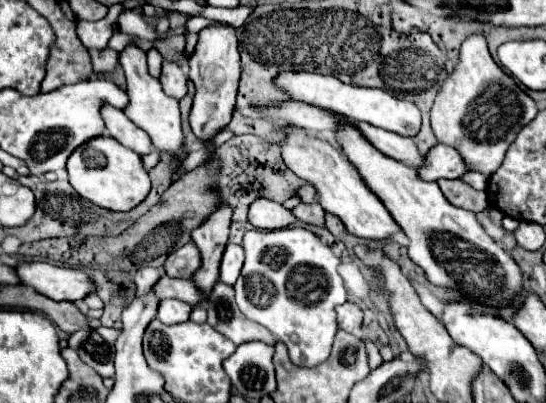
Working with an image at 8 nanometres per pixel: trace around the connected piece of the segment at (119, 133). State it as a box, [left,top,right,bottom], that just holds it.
[102,106,152,156]

